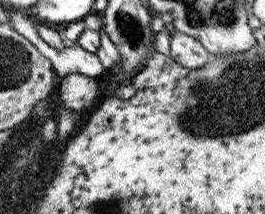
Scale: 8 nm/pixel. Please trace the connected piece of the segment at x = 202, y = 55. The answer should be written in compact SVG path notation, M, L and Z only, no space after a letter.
M174 29L169 32L170 41L170 57L181 67L185 69L200 69L210 59L210 55L197 39L186 35L186 33L178 33Z

